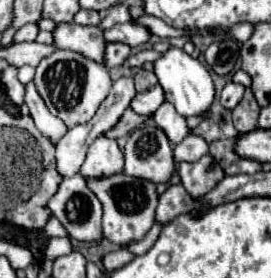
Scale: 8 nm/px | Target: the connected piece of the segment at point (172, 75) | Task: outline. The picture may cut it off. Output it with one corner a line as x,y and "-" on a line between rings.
170,47
154,63
154,73
156,73
156,77
164,89
166,101
170,101
182,117
194,117
194,115
202,117
202,119
210,117
210,107
214,103
214,83
212,83
208,69
198,59
190,57
182,49

